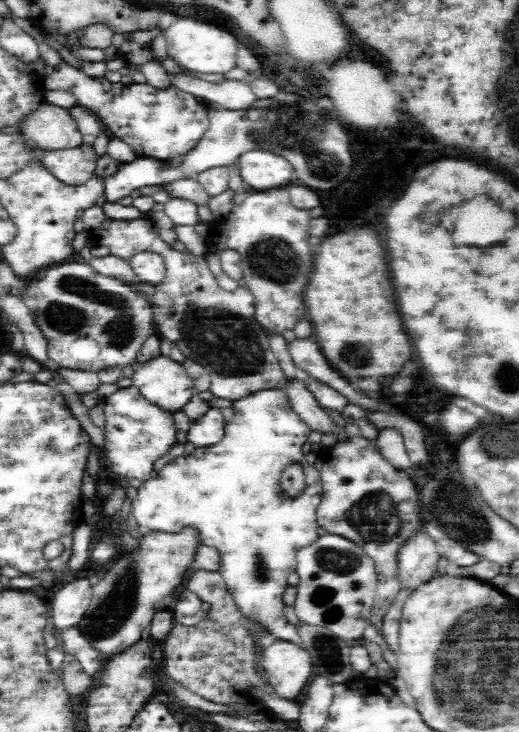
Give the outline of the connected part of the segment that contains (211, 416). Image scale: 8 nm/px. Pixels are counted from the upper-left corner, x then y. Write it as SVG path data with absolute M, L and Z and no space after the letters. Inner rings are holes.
M210 408L204 418L196 420L188 430L188 442L196 448L208 448L218 444L224 438L228 422L224 420L220 408Z

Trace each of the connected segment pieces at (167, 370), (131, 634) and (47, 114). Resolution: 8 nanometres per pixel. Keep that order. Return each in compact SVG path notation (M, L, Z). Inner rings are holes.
M158 356L146 364L136 364L132 386L154 406L174 414L182 410L196 394L194 380L186 368L166 356Z
M184 528L180 534L150 532L144 536L144 542L132 554L118 558L116 566L108 568L108 574L98 582L94 580L94 598L84 614L84 620L78 624L82 636L104 654L126 652L142 640L142 630L146 630L158 610L158 602L170 596L186 578L186 572L196 564L196 552L200 546L200 536L194 528Z
M42 104L26 120L24 136L38 150L72 150L84 144L72 114L52 104Z

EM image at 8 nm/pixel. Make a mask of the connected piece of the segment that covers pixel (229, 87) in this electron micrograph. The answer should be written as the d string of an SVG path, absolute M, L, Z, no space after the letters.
M172 76L172 84L178 90L186 90L196 98L204 98L208 104L222 106L224 110L248 110L252 102L256 102L256 94L250 88L248 78L244 80L222 80L222 82L206 82L198 78Z

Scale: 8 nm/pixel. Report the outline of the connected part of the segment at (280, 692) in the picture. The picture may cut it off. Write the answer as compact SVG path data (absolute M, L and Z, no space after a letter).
M278 640L264 648L262 666L278 698L300 702L314 678L310 654L298 644Z

